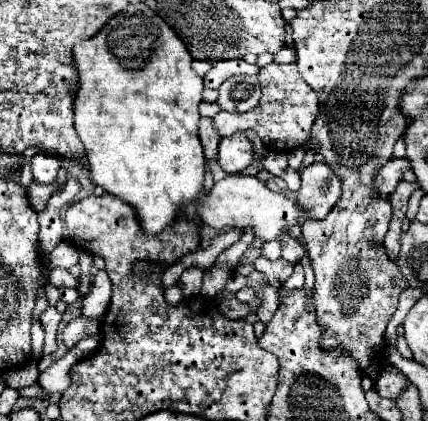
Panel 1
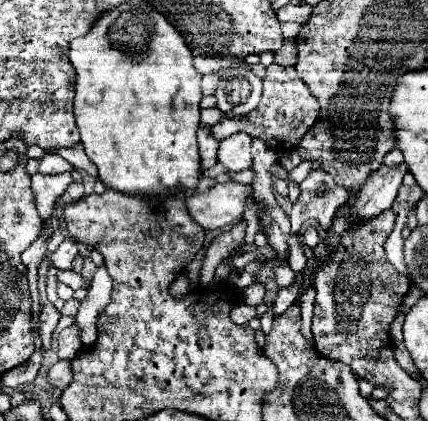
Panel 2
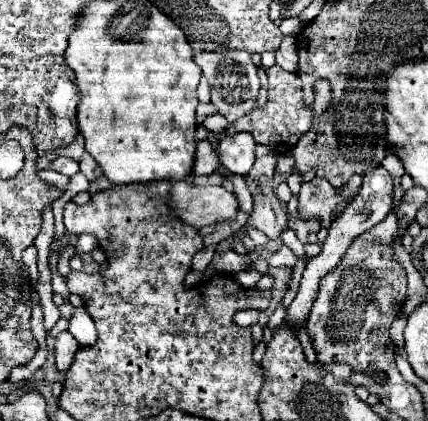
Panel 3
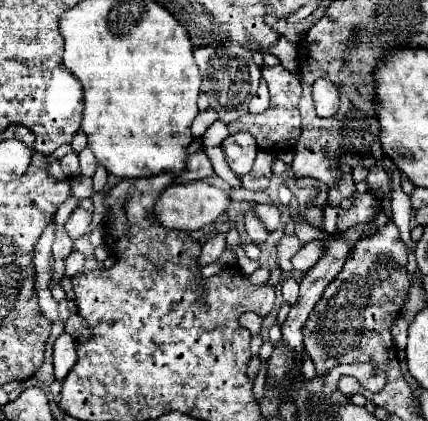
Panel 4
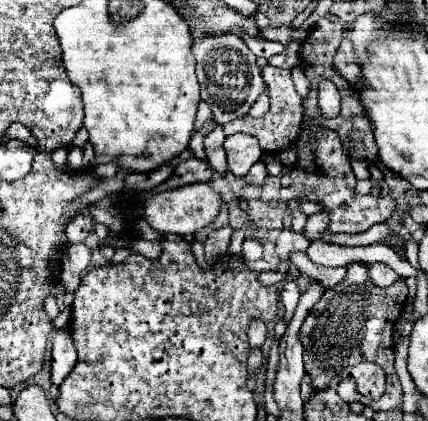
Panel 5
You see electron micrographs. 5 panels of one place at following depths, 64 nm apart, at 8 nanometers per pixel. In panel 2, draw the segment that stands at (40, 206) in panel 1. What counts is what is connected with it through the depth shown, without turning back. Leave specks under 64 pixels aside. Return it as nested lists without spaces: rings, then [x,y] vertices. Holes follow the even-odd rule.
[[[36,172],[32,176],[32,190],[36,196],[36,206],[38,212],[42,216],[44,222],[48,222],[52,218],[52,208],[54,208],[54,200],[64,194],[64,190],[68,188],[68,184],[72,182],[70,174],[40,174]]]

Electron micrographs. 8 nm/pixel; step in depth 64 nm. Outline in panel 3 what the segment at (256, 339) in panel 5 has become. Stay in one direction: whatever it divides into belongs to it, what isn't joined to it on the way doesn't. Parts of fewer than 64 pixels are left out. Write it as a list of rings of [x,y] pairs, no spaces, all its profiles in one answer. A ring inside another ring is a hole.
[[[256,310],[236,312],[236,314],[234,314],[234,322],[236,322],[238,326],[252,326],[252,324],[258,322],[258,314],[260,314],[260,312],[256,312]]]

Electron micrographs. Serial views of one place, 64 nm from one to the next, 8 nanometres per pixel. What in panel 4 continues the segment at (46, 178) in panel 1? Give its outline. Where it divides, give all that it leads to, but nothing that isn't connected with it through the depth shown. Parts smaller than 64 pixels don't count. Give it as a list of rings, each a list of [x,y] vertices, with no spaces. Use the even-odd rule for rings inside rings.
[[[72,152],[62,158],[62,168],[68,176],[78,176],[80,174],[80,164],[78,164],[78,154]]]

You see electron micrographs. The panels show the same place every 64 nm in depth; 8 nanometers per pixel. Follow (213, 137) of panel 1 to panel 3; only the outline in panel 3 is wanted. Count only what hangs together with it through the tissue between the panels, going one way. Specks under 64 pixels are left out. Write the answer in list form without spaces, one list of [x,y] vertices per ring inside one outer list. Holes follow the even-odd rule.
[[[202,140],[198,142],[198,148],[196,148],[196,156],[194,156],[194,166],[192,166],[192,174],[194,176],[208,176],[216,170],[216,164],[218,164],[218,158],[210,146],[208,140]]]

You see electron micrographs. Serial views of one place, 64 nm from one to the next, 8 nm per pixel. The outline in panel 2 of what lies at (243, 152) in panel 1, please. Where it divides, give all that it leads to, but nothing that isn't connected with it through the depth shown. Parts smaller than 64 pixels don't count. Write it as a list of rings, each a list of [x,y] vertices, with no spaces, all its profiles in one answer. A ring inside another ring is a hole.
[[[246,132],[232,134],[224,138],[218,148],[218,162],[224,164],[232,172],[248,170],[252,166],[252,138]]]

